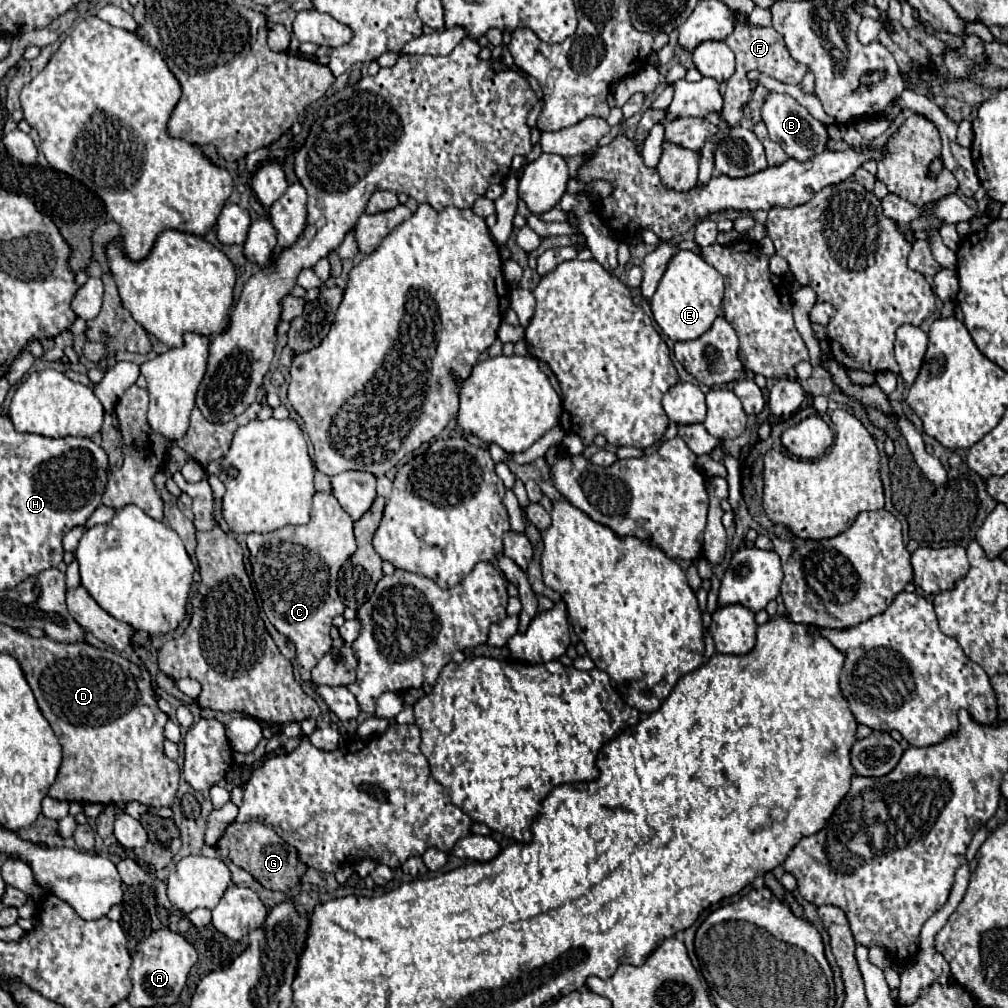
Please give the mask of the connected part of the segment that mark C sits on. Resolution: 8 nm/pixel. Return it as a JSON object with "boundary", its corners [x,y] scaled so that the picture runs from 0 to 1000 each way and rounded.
{"boundary":[[[314,487],[309,503],[309,517],[305,521],[285,521],[271,529],[247,529],[245,531],[247,557],[251,564],[253,582],[261,594],[261,606],[273,624],[285,630],[295,640],[295,662],[301,674],[307,676],[313,658],[328,644],[326,622],[332,610],[338,610],[342,600],[334,588],[334,568],[338,561],[352,549],[350,515],[338,505],[336,497],[326,487]]]}

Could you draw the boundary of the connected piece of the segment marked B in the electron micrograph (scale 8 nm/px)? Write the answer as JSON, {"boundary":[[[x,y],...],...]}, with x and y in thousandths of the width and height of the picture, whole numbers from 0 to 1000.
{"boundary":[[[773,92],[761,94],[761,98],[755,106],[755,116],[763,128],[763,136],[769,142],[773,142],[783,156],[787,156],[791,160],[803,160],[805,156],[816,152],[820,148],[820,140],[822,140],[820,126],[814,120],[807,118],[807,114],[783,94],[773,94]]]}

